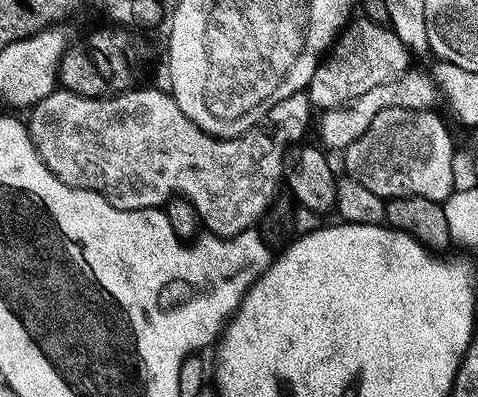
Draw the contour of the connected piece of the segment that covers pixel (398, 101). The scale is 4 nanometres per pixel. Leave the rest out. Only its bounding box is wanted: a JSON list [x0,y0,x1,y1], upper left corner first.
[316,69,435,153]

